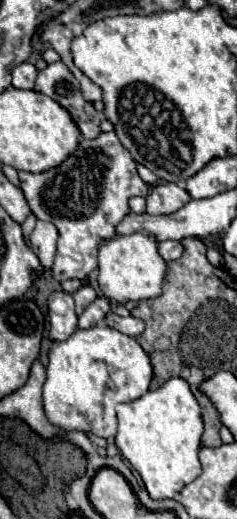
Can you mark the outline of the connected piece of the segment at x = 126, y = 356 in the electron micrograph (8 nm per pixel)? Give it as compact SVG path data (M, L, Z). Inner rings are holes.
M93 326L87 330L77 328L67 340L55 342L49 350L49 364L45 366L47 380L43 384L43 410L49 424L65 430L65 432L91 432L95 436L113 440L117 434L117 416L115 404L117 402L133 402L141 398L149 390L149 382L153 376L153 368L149 356L139 346L139 342L127 334L117 332L109 326Z

